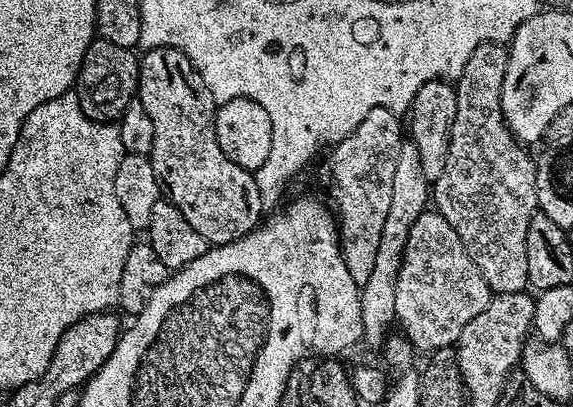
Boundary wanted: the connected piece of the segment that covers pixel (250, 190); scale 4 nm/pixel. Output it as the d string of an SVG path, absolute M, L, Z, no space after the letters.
M170 47L148 48L139 59L139 81L136 98L147 109L152 123L155 125L155 145L149 154L151 165L155 169L155 177L161 182L164 194L187 217L187 221L210 245L230 243L247 233L251 233L262 222L263 204L259 197L259 185L254 172L243 169L243 165L235 165L223 149L219 149L219 141L215 133L215 104L207 85L203 85L203 77L191 65L191 61L179 49Z

